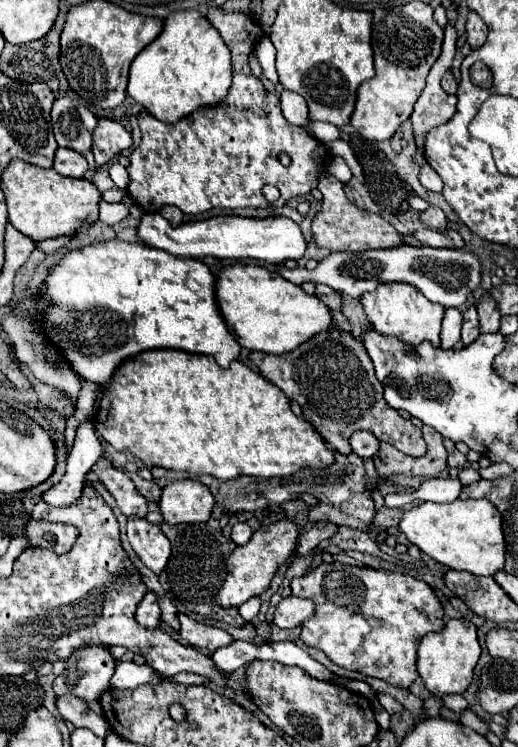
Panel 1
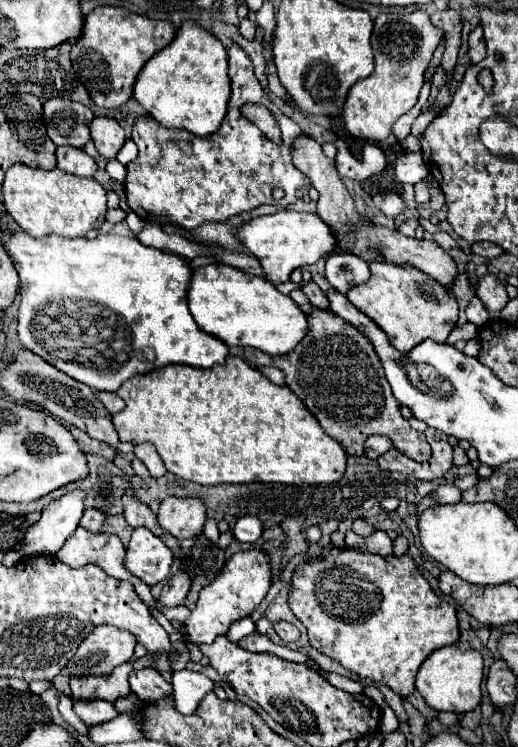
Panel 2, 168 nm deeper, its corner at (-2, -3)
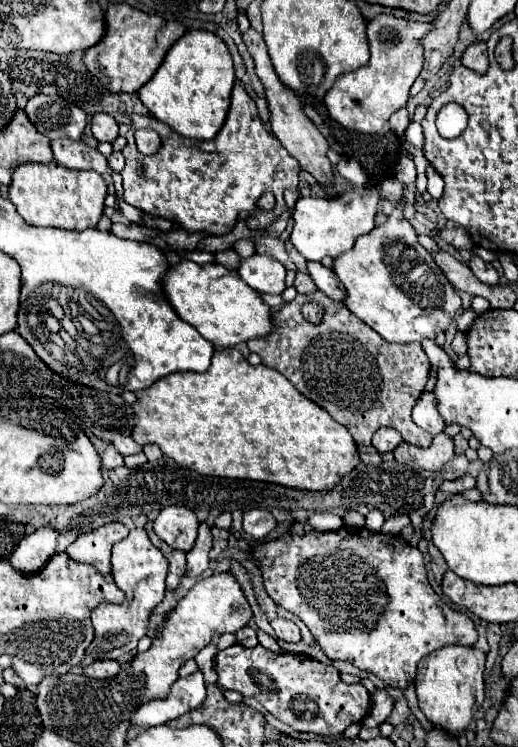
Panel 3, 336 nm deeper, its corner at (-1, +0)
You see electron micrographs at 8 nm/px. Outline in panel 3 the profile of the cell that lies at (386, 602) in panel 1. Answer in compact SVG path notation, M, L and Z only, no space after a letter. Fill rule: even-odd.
M342 526L340 530L336 532L308 532L304 536L294 536L294 534L284 534L282 538L278 540L268 540L264 544L258 544L252 548L250 556L248 556L252 562L256 562L256 566L262 570L262 578L264 578L264 588L268 592L268 596L284 610L288 612L294 612L300 616L300 620L310 628L312 636L316 638L316 642L322 646L324 654L330 658L330 660L348 660L352 662L354 666L358 666L360 670L366 670L366 672L372 672L376 674L380 680L384 680L386 686L392 686L392 688L406 688L408 684L414 682L416 678L416 666L420 662L420 658L428 656L430 652L442 648L442 646L448 646L448 644L462 644L462 646L472 646L476 644L478 640L478 632L474 628L474 622L458 612L458 610L452 610L446 602L442 602L442 598L434 592L434 588L430 586L428 578L426 578L426 568L424 568L424 556L418 548L410 546L400 534L392 536L392 534L380 534L380 532L370 532L368 528L350 528L350 526ZM268 550L272 550L274 556L274 562L272 566L268 566Z

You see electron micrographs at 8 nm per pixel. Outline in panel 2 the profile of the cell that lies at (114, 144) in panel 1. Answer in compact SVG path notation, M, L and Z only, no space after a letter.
M95 117L91 121L91 139L101 157L115 159L125 143L125 131L111 117Z

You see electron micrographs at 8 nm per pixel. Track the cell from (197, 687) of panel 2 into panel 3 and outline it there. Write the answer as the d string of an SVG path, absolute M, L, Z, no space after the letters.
M194 672L186 678L178 678L172 684L168 698L150 700L132 716L132 728L150 728L158 724L166 724L184 712L198 708L206 698L206 686L202 672Z

